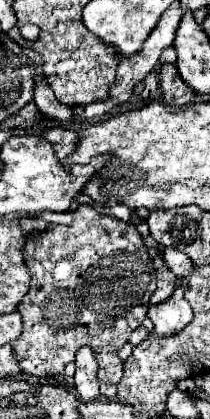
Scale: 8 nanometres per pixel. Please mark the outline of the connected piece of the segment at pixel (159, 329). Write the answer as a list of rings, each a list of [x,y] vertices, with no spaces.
[[[184,284],[174,290],[172,298],[150,306],[148,318],[154,322],[152,332],[156,336],[174,336],[184,330],[184,326],[192,320],[192,308],[184,300]]]

